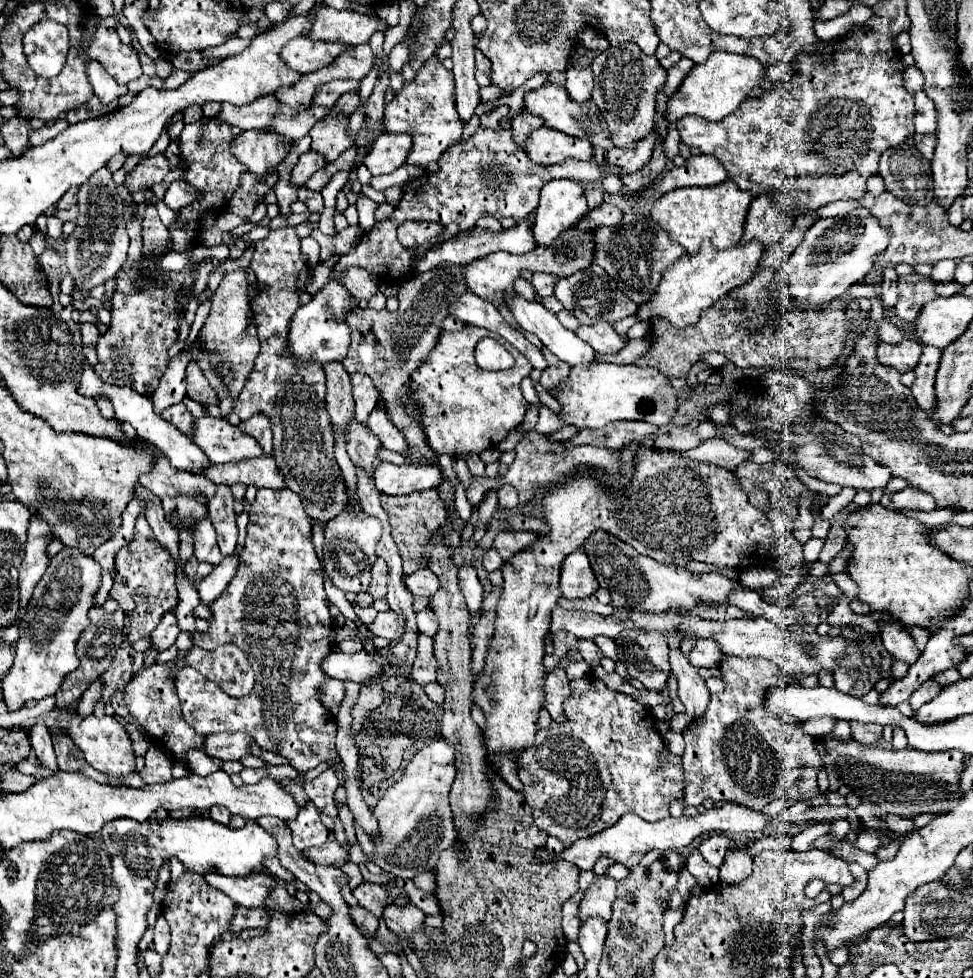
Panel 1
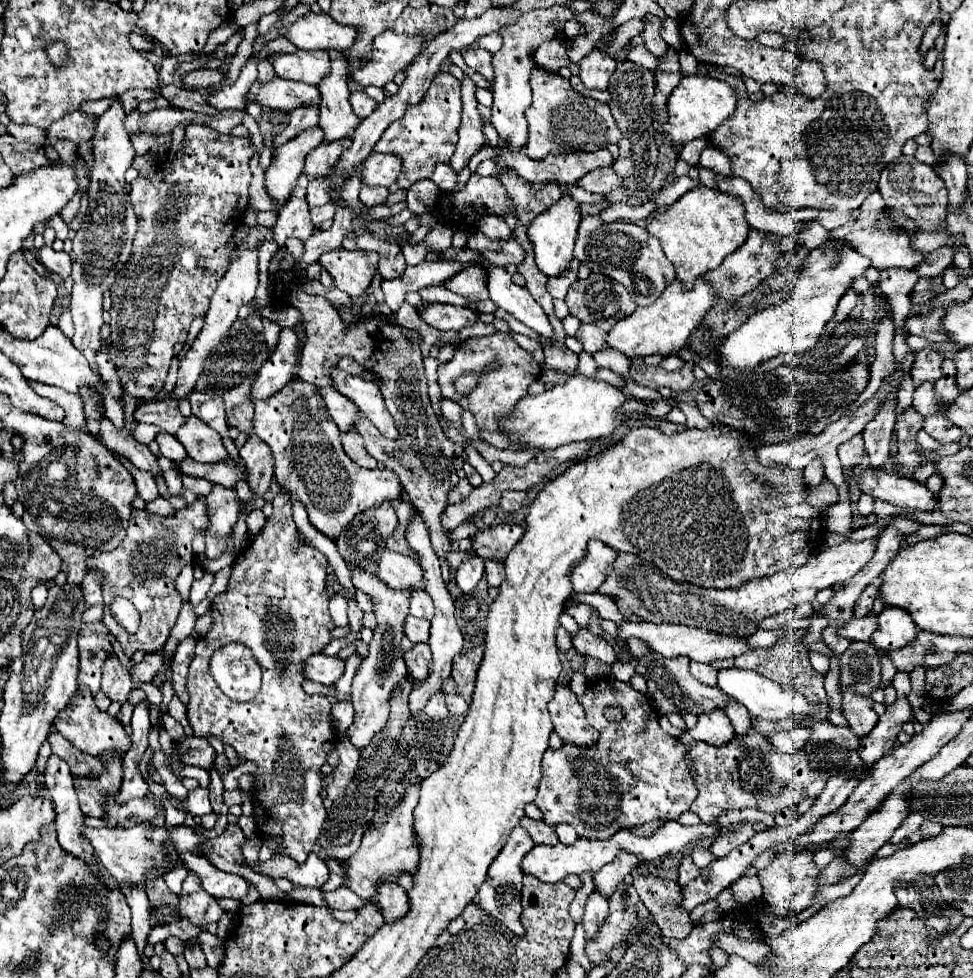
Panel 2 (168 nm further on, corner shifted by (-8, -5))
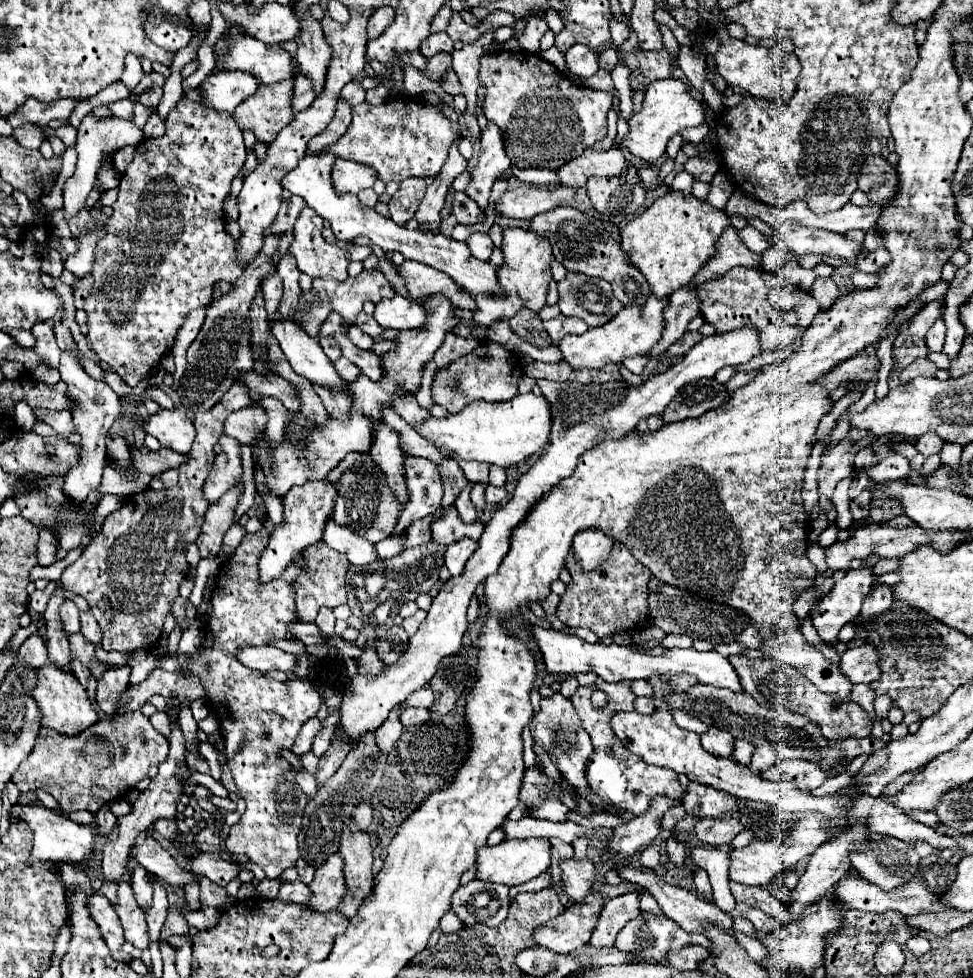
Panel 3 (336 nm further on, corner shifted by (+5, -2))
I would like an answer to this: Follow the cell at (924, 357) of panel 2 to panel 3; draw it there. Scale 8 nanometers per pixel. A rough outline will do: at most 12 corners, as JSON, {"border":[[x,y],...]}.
{"border":[[916,359],[900,373],[902,383],[916,377],[934,377],[938,367],[928,359]]}

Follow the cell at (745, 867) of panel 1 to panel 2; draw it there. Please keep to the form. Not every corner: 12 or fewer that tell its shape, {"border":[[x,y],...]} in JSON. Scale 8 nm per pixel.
{"border":[[743,876],[733,888],[735,900],[751,906],[761,902],[757,876]]}

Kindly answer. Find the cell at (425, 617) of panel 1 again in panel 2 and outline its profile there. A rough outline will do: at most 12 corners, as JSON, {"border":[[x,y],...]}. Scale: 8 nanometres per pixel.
{"border":[[425,590],[411,598],[411,614],[433,618],[433,600]]}

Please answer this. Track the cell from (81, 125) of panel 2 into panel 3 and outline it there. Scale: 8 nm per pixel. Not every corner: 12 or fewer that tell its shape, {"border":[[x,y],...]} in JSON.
{"border":[[38,123],[16,127],[22,147],[38,149],[46,135]]}

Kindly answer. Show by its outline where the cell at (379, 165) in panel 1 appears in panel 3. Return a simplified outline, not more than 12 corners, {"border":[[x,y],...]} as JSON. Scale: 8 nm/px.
{"border":[[338,159],[334,187],[360,193],[376,183],[378,173],[362,163]]}

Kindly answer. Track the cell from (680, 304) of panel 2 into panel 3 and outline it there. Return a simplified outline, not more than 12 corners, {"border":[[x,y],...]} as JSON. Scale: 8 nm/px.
{"border":[[650,295],[558,343],[574,369],[650,353],[668,299]]}

